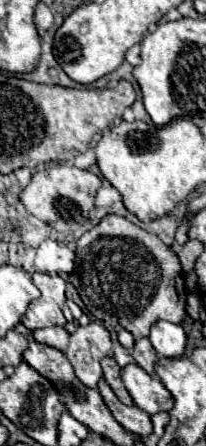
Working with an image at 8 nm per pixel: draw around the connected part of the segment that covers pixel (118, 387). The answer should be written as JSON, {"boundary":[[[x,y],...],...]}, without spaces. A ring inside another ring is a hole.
{"boundary":[[[112,357],[102,359],[102,371],[104,371],[104,379],[108,381],[108,385],[112,387],[112,391],[116,393],[116,397],[124,403],[124,405],[132,405],[132,397],[126,391],[122,379],[120,379],[120,367]]]}

